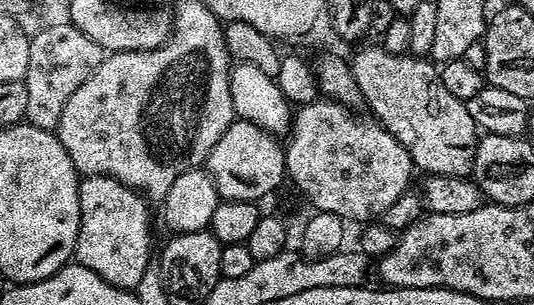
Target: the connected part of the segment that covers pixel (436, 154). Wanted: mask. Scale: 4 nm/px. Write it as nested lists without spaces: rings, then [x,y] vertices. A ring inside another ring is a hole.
[[[379,43],[368,44],[365,48],[360,48],[357,50],[353,56],[350,56],[350,63],[352,65],[352,73],[354,78],[358,82],[360,87],[360,94],[363,103],[366,105],[368,103],[368,108],[373,117],[378,121],[378,123],[384,127],[390,135],[398,140],[409,152],[409,156],[412,159],[413,165],[417,169],[420,168],[422,171],[426,172],[424,174],[431,174],[433,176],[468,176],[472,170],[472,163],[476,161],[476,141],[478,139],[478,127],[477,124],[470,116],[470,112],[467,109],[465,101],[454,98],[454,94],[450,94],[450,90],[446,90],[446,86],[442,86],[442,78],[440,77],[437,65],[433,63],[431,59],[421,58],[411,54],[405,54],[399,56],[398,54],[390,54],[385,50]]]

